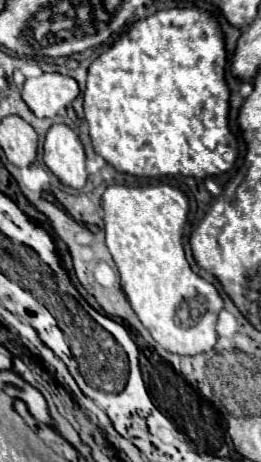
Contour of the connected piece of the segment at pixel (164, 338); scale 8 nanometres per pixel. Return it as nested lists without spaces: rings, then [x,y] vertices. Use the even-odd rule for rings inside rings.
[[[171,185],[155,187],[107,187],[102,196],[105,242],[121,275],[121,287],[149,329],[151,337],[171,353],[199,355],[217,343],[217,315],[223,299],[213,283],[191,271],[183,251],[184,226],[189,203],[187,195]]]

